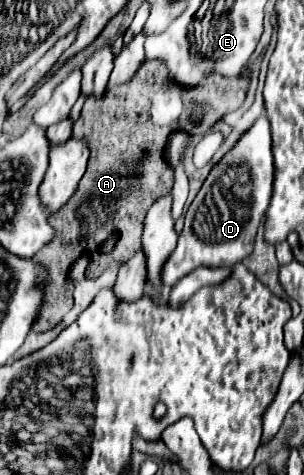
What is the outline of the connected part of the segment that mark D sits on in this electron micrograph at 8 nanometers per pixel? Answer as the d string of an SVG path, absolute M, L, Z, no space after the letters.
M261 115L249 131L213 165L201 191L185 213L185 227L179 235L175 253L163 267L163 283L175 285L197 267L229 267L243 261L253 251L257 227L271 201L273 155L269 119Z

